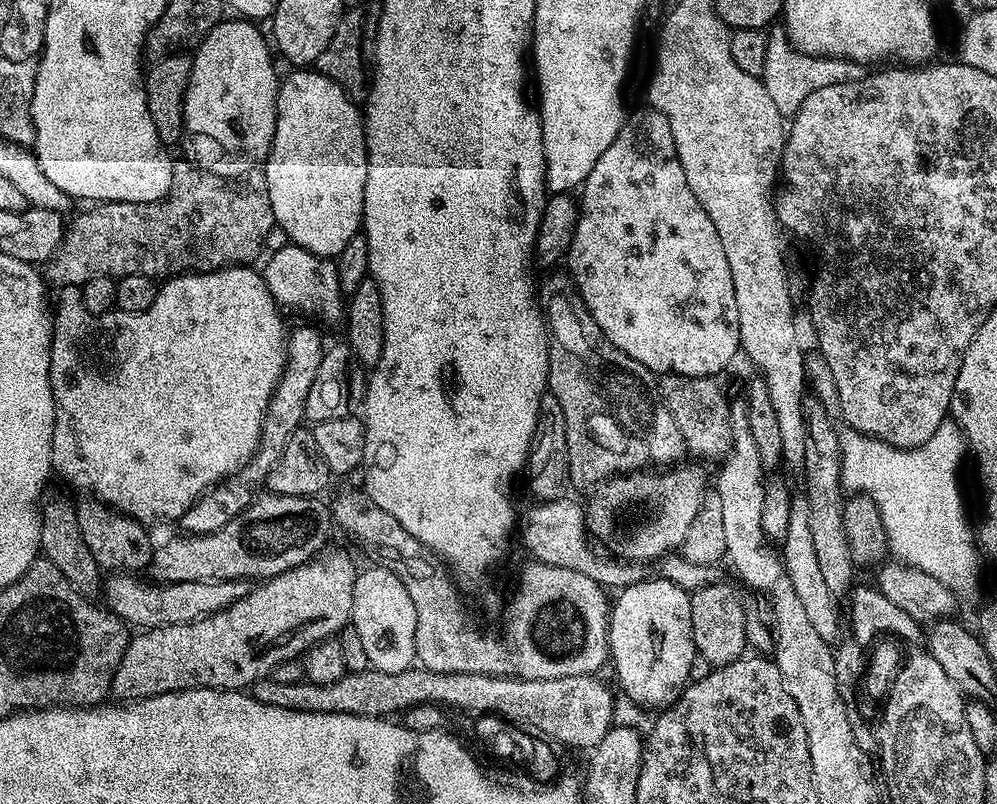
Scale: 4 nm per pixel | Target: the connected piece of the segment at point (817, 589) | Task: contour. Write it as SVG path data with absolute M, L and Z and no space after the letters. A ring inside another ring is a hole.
M804 498L793 501L793 508L790 514L790 530L786 530L786 538L782 542L782 559L784 568L788 572L790 584L798 593L798 598L802 602L806 615L810 623L814 626L814 631L820 635L822 642L830 646L841 643L840 637L840 616L842 620L842 608L836 605L837 593L826 586L826 581L818 567L817 555L814 552L813 535L810 534L809 513L807 502Z

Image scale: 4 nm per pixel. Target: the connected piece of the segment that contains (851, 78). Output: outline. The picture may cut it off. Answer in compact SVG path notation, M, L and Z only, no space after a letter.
M783 26L773 27L767 33L767 37L766 62L762 79L766 86L766 94L770 94L774 106L778 106L780 115L785 118L795 116L802 102L806 102L806 98L810 98L810 94L814 94L816 90L842 82L854 82L866 74L866 68L844 56L811 56L806 52L799 52L789 40L788 31Z

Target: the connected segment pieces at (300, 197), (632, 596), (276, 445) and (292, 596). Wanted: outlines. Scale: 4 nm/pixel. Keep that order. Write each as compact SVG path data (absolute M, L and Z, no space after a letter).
M292 70L289 76L285 75L280 81L280 89L278 90L276 129L272 139L272 150L266 157L268 169L264 172L265 178L268 179L266 191L272 203L274 218L279 228L284 231L291 243L301 244L303 248L329 258L339 257L340 252L346 246L346 242L350 242L350 238L358 235L364 223L364 191L366 190L366 176L368 174L368 141L364 138L365 117L362 115L361 109L359 112L348 101L347 95L349 96L349 93L344 84L320 70Z
M645 578L619 589L617 596L620 597L617 600L615 597L608 618L608 650L611 667L616 667L616 676L620 679L625 694L636 706L642 706L642 698L648 698L648 706L656 710L675 704L677 700L674 694L681 694L676 686L684 684L682 678L688 678L690 666L698 654L692 637L691 595L669 580Z
M316 328L291 329L288 341L288 359L284 368L284 374L280 379L272 401L268 404L268 414L264 420L264 430L260 435L260 447L255 455L243 464L235 474L226 480L221 480L215 488L204 493L196 503L180 515L178 524L188 534L203 534L213 532L226 522L230 522L235 516L240 516L252 505L252 501L261 495L262 489L268 483L268 475L282 458L282 452L286 450L286 444L290 438L305 423L306 398L310 395L310 386L314 383L314 377L318 374L318 366L322 366L322 358L326 351L326 343L320 337Z
M336 556L325 564L316 563L299 564L297 568L267 577L242 599L210 616L188 624L162 624L159 628L137 631L122 654L122 662L112 679L111 695L143 698L157 696L159 692L180 692L183 688L244 690L257 680L265 679L283 660L299 657L318 641L335 637L352 619L358 568L348 556Z

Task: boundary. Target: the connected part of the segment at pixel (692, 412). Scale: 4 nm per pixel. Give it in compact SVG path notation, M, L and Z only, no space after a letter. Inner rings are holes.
M664 374L659 377L660 399L674 414L678 430L682 430L685 449L698 456L719 461L732 448L732 406L730 396L720 389L719 379L711 376L678 376Z

